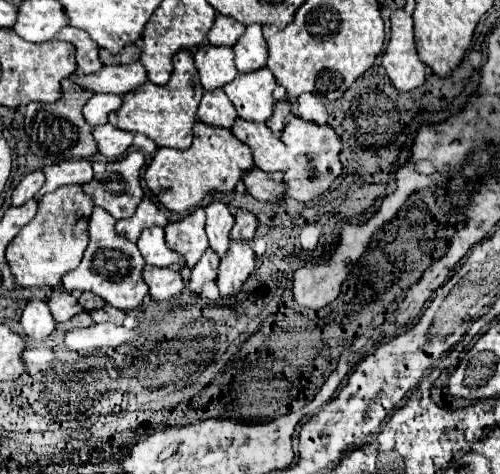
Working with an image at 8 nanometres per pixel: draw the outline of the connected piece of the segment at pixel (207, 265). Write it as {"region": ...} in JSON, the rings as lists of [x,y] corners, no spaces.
{"region":[[[207,248],[205,254],[201,256],[201,260],[191,270],[189,288],[191,288],[193,294],[201,294],[201,284],[205,280],[215,280],[217,278],[217,266],[219,266],[219,256],[211,248]]]}

